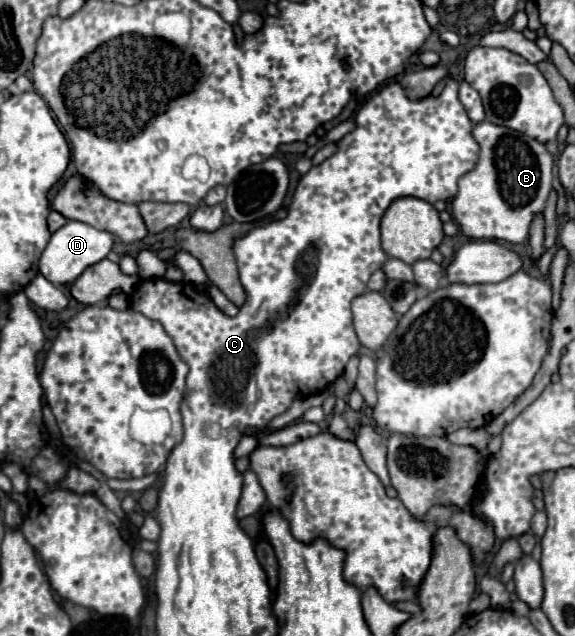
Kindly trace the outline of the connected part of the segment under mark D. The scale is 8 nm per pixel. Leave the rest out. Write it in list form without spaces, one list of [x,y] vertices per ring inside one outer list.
[[[71,220],[51,236],[39,260],[39,272],[55,286],[71,284],[87,266],[97,264],[99,260],[107,258],[107,254],[113,250],[113,244],[115,244],[115,236],[111,232],[97,230],[91,224]]]

